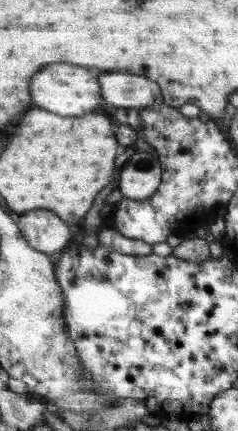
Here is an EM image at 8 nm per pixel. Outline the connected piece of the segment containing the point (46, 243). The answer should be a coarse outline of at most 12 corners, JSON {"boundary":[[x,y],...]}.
{"boundary":[[30,211],[17,224],[34,249],[50,256],[71,242],[53,212]]}

